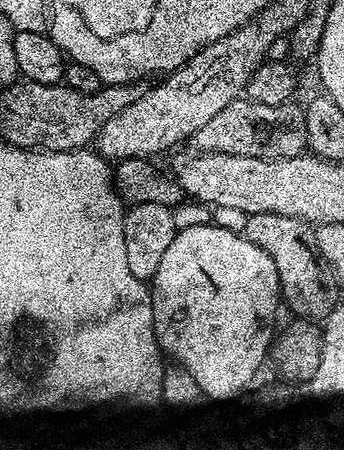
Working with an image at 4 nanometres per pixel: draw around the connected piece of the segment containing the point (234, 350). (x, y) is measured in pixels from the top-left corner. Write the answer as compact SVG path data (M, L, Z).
M215 224L177 229L174 240L170 240L170 248L166 248L166 253L162 255L162 261L158 264L158 272L154 272L154 276L150 280L150 293L152 296L152 319L156 325L156 336L161 347L167 351L168 349L173 350L180 357L177 359L191 371L198 380L198 384L202 384L202 388L213 400L224 400L220 398L228 398L231 394L238 393L243 386L250 385L249 387L251 387L253 385L252 377L259 372L264 357L267 354L269 357L270 343L274 338L272 325L276 322L276 309L282 306L278 268L274 266L274 260L262 247L244 237L243 233Z

